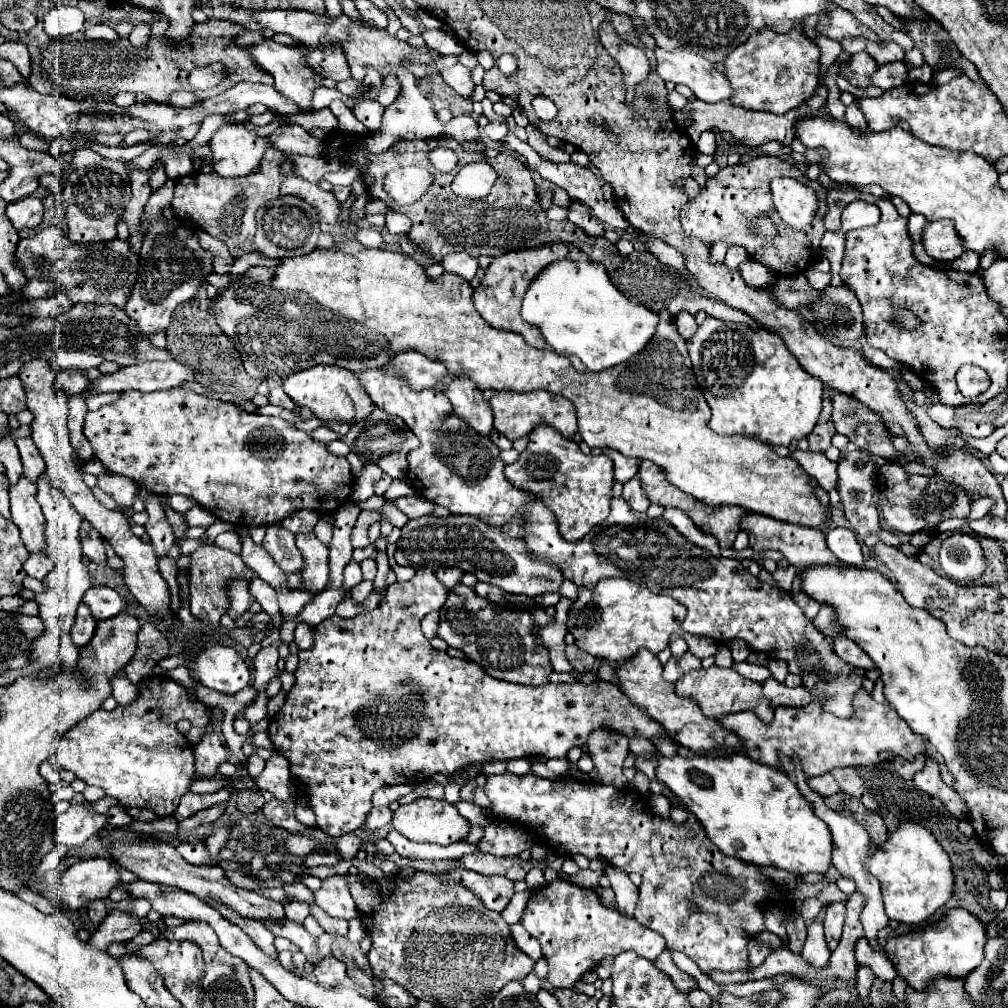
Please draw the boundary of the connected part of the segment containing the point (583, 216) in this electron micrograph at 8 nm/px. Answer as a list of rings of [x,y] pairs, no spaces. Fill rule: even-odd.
[[[571,201],[567,219],[569,219],[571,223],[575,223],[577,227],[581,227],[581,229],[583,229],[585,233],[589,233],[589,235],[595,235],[595,237],[603,235],[603,225],[591,215],[589,207],[583,205],[583,203],[579,203],[579,201]]]

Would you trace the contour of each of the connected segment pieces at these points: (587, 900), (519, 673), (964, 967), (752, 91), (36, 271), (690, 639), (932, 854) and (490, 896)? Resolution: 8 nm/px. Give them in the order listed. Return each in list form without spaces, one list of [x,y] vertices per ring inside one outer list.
[[[555,879],[531,895],[521,925],[539,939],[543,957],[549,963],[547,981],[553,987],[571,987],[585,971],[595,969],[607,955],[635,951],[637,955],[655,961],[659,953],[665,951],[661,935],[647,931],[647,927],[633,917],[603,907],[593,889],[583,889],[565,879]]]
[[[459,583],[451,589],[449,601],[441,611],[439,637],[455,649],[461,649],[467,659],[475,661],[483,671],[495,679],[519,683],[519,685],[547,685],[549,673],[553,671],[549,665],[547,649],[539,643],[539,639],[531,633],[533,619],[529,613],[511,611],[501,605],[493,605],[481,599],[471,587]]]
[[[949,909],[937,923],[929,923],[913,929],[907,935],[887,939],[885,951],[895,965],[897,973],[915,989],[925,989],[937,975],[967,977],[981,961],[983,947],[987,943],[987,929],[981,919],[967,909]]]
[[[795,23],[789,33],[775,33],[771,29],[757,31],[725,59],[725,75],[735,89],[731,103],[751,111],[773,111],[777,115],[799,107],[817,93],[821,75],[819,55],[819,45],[805,35],[801,23]]]
[[[55,225],[45,227],[33,237],[21,239],[13,255],[15,265],[23,269],[27,281],[35,277],[53,281],[73,303],[111,303],[125,309],[131,295],[129,281],[135,281],[139,271],[139,257],[131,251],[131,245],[127,241],[121,241],[117,237],[107,243],[75,245],[69,243],[67,235]]]
[[[601,579],[593,589],[579,587],[579,597],[569,609],[567,629],[575,637],[579,649],[593,657],[603,657],[611,663],[621,663],[633,657],[641,647],[657,655],[669,645],[669,637],[673,633],[685,637],[689,651],[695,657],[703,659],[715,655],[715,641],[685,633],[681,629],[683,619],[685,607],[669,595],[655,595],[641,583],[633,583],[629,579]]]
[[[913,821],[899,823],[895,831],[889,831],[885,845],[877,847],[867,857],[867,869],[881,883],[883,901],[885,901],[885,913],[889,915],[889,919],[895,919],[895,921],[901,921],[901,923],[913,923],[915,925],[915,923],[925,921],[939,907],[943,907],[947,903],[947,899],[951,897],[951,893],[953,893],[953,873],[951,873],[949,855],[941,849],[941,845],[937,843],[935,835],[929,829],[925,829],[923,825],[917,825]]]
[[[453,859],[451,863],[455,863],[457,867],[453,867],[451,871],[435,873],[441,883],[459,883],[459,885],[467,887],[491,911],[501,913],[505,909],[505,905],[509,903],[509,899],[513,895],[513,881],[509,881],[505,877],[485,877],[485,875],[467,871],[457,859]]]

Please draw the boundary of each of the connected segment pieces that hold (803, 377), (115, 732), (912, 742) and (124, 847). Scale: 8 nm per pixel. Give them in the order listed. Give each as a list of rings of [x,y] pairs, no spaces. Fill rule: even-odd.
[[[709,315],[699,325],[697,333],[691,339],[687,339],[687,349],[697,383],[713,411],[709,427],[715,433],[725,437],[743,435],[743,437],[759,439],[769,445],[789,447],[793,441],[799,441],[813,431],[821,413],[823,383],[801,369],[799,361],[787,351],[781,337],[771,335],[763,327],[755,331],[745,323],[727,323],[723,319],[715,319]]]
[[[149,677],[141,681],[139,685],[139,699],[127,707],[115,707],[113,711],[93,711],[87,719],[79,721],[75,727],[71,727],[65,733],[65,747],[55,751],[51,757],[53,765],[57,769],[73,771],[77,779],[85,781],[87,785],[99,787],[105,791],[105,795],[113,797],[123,805],[129,807],[145,807],[155,811],[159,817],[167,817],[175,811],[179,805],[179,799],[191,791],[191,785],[199,779],[195,775],[195,757],[193,747],[187,741],[185,735],[181,735],[175,727],[179,719],[188,719],[194,726],[206,726],[210,722],[210,708],[201,703],[199,699],[193,699],[189,691],[175,683],[169,677]]]
[[[861,687],[859,689],[859,695],[855,695],[855,715],[853,717],[847,717],[847,719],[839,719],[827,711],[823,711],[823,703],[825,699],[815,699],[813,703],[809,703],[807,707],[799,707],[799,709],[791,709],[791,707],[777,707],[775,709],[775,719],[771,723],[763,723],[753,711],[747,711],[747,713],[739,713],[739,715],[725,715],[725,717],[719,717],[717,721],[721,723],[721,727],[733,731],[741,743],[743,743],[743,753],[763,765],[769,765],[769,767],[777,767],[781,769],[781,759],[779,755],[787,755],[787,757],[793,757],[797,755],[797,759],[801,759],[803,763],[803,771],[807,771],[809,779],[811,777],[817,777],[817,775],[823,775],[831,769],[837,769],[837,767],[857,767],[857,765],[875,765],[875,763],[881,763],[881,761],[889,761],[893,757],[903,757],[903,759],[915,759],[915,755],[925,755],[925,739],[923,735],[915,735],[909,725],[897,715],[897,711],[891,707],[891,705],[883,705],[883,703],[877,703],[871,693]]]
[[[113,829],[113,831],[99,831],[103,837],[107,837],[107,847],[109,841],[113,841],[113,847],[109,849],[111,855],[115,857],[115,861],[133,871],[139,879],[151,881],[151,883],[161,883],[161,885],[171,885],[171,887],[179,887],[199,899],[211,897],[213,901],[233,909],[235,913],[239,913],[241,917],[253,919],[253,921],[277,921],[283,923],[285,917],[285,909],[281,903],[271,901],[255,891],[247,891],[247,889],[239,889],[233,883],[229,883],[225,879],[225,873],[221,867],[211,865],[211,867],[197,867],[191,865],[187,861],[183,861],[183,857],[177,853],[177,849],[173,845],[165,845],[165,843],[151,843],[151,841],[137,841],[137,833],[133,831],[125,831],[125,829]]]

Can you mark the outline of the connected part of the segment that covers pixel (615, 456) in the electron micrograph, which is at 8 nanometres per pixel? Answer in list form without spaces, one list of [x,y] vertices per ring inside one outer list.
[[[609,447],[603,449],[603,453],[613,461],[615,465],[615,481],[617,483],[627,483],[629,479],[635,477],[637,467],[639,467],[639,459],[627,459],[625,455],[619,455],[619,451],[611,451]]]

